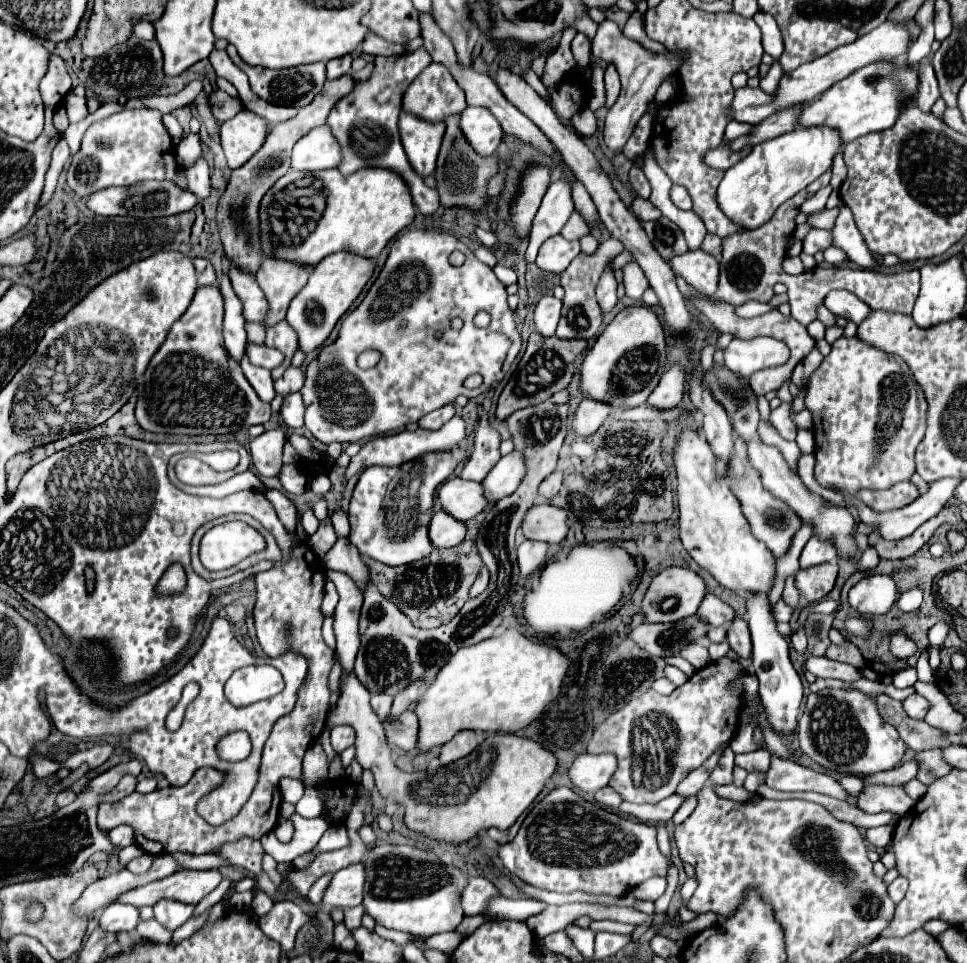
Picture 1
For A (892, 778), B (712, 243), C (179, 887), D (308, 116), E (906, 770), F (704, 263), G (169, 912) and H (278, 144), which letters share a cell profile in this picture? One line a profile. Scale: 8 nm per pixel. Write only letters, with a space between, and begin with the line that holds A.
A E
B
C
D H
F
G

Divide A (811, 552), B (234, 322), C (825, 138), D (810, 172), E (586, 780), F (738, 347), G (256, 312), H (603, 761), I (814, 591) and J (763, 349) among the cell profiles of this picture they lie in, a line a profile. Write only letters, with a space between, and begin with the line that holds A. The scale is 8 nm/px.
A
B
C D
E H
F J
G
I

